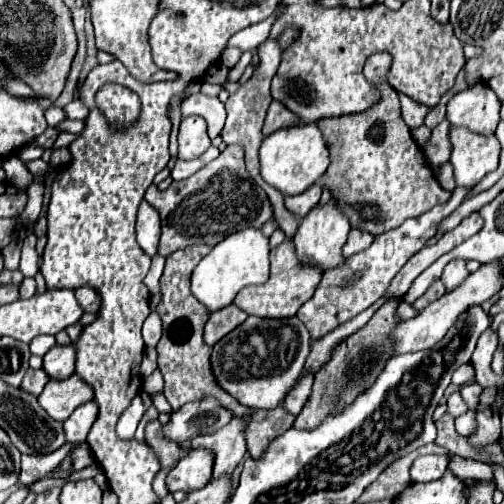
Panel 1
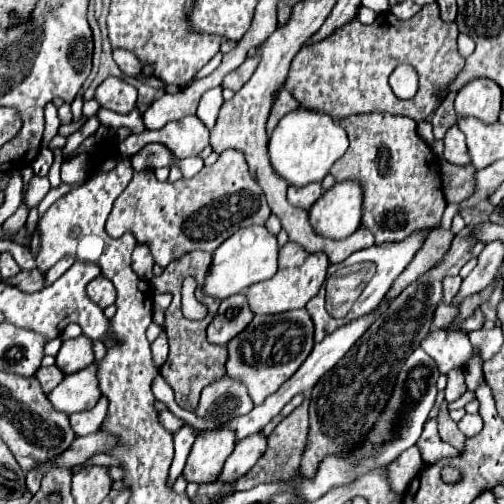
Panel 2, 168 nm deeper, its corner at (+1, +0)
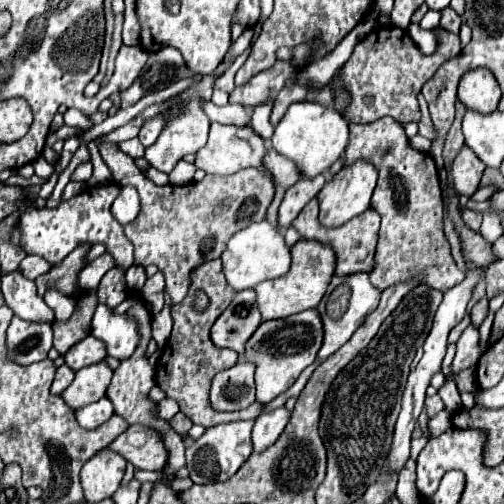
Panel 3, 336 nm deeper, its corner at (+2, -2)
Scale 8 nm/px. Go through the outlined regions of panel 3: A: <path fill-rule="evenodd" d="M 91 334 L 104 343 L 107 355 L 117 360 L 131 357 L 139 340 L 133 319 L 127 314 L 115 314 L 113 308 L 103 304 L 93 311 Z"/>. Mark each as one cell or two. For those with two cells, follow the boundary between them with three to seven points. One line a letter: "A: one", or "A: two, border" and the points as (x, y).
A: one

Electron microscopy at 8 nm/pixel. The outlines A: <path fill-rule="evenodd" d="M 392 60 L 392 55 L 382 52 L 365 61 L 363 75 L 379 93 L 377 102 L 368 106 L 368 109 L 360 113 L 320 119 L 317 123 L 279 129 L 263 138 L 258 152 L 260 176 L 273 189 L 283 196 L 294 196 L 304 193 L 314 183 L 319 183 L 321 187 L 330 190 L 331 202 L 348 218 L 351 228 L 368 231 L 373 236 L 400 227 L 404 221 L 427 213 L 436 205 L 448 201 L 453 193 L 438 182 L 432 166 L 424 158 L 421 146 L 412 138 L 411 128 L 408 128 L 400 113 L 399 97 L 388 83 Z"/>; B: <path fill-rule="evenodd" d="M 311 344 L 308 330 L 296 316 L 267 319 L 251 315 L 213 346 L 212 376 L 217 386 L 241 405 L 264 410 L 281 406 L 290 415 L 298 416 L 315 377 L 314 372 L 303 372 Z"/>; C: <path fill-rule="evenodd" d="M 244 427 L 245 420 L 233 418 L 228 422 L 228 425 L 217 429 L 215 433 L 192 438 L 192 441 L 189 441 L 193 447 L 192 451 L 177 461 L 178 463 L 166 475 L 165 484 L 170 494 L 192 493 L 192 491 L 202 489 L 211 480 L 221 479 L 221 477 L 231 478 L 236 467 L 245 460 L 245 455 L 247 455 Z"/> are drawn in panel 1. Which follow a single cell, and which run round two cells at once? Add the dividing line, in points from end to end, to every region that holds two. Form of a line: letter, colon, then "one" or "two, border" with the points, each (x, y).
A: two, border (315, 123), (321, 132), (329, 159), (325, 171), (317, 182)
B: two, border (303, 372), (295, 385), (283, 398), (281, 405)
C: two, border (193, 448), (204, 447), (212, 453), (211, 479)

